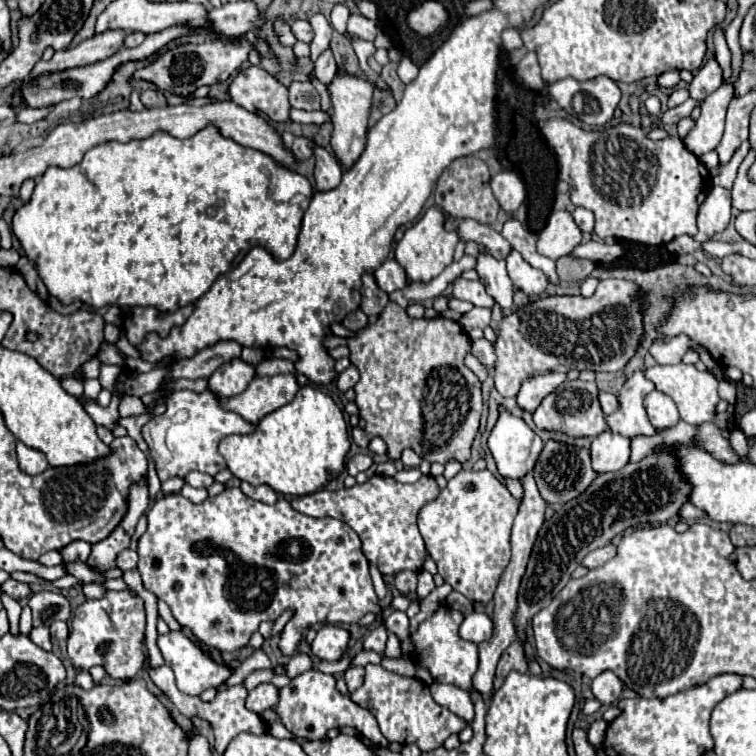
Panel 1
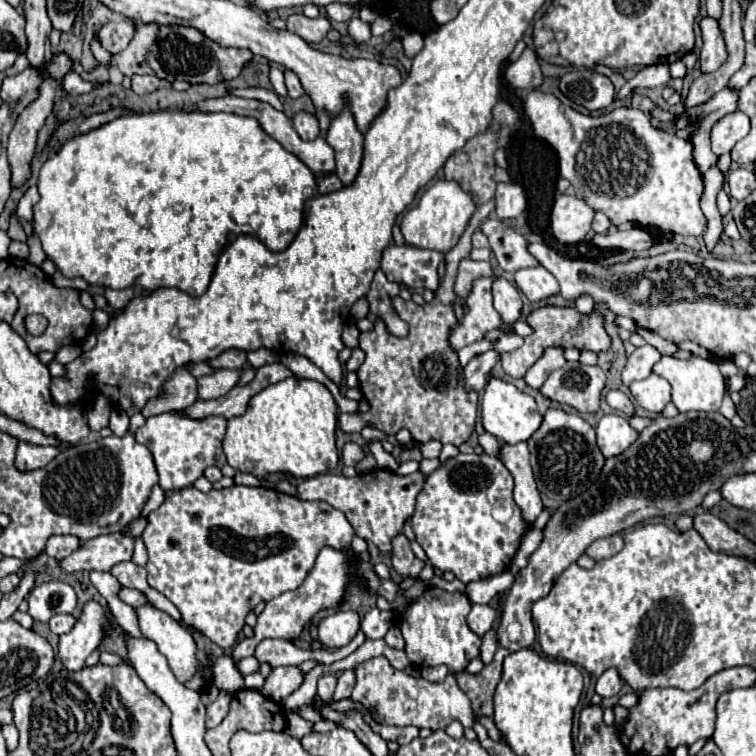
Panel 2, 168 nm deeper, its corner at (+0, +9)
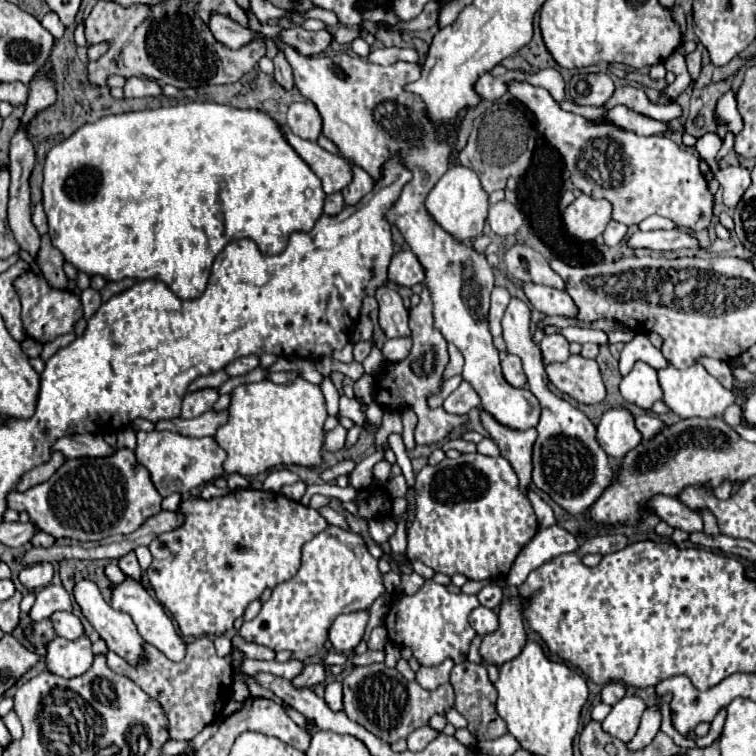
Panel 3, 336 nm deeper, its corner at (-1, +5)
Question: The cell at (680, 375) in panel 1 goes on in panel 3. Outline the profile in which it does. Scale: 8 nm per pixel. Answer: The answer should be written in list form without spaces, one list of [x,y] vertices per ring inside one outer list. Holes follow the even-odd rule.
[[[693,364],[687,370],[677,370],[673,366],[667,366],[657,372],[659,384],[663,388],[663,402],[671,412],[675,412],[679,418],[719,418],[723,416],[725,408],[735,402],[733,390],[725,388],[717,378],[713,378],[701,364]]]

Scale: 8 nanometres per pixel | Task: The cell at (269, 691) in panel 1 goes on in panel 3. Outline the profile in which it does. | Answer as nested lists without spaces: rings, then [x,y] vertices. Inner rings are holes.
[[[311,662],[303,668],[303,672],[297,678],[293,678],[293,684],[297,688],[305,688],[305,686],[313,688],[317,684],[323,684],[325,680],[327,680],[327,668],[321,662]]]

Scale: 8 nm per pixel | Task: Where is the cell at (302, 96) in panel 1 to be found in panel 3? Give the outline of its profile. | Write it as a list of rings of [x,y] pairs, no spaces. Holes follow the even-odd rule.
[[[277,52],[273,56],[273,64],[275,64],[275,80],[285,86],[291,88],[293,86],[293,72],[291,72],[291,64],[287,62],[287,58],[283,56],[283,52]]]

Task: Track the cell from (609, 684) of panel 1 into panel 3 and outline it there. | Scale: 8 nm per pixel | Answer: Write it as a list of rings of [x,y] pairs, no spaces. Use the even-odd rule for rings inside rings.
[[[609,682],[609,684],[605,684],[603,690],[601,690],[601,700],[603,700],[605,704],[609,704],[609,706],[617,704],[623,696],[625,696],[625,686],[623,686],[621,682]]]

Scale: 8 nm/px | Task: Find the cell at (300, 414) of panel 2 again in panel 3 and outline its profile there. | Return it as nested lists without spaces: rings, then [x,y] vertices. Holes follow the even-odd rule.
[[[295,378],[293,382],[289,382],[289,384],[273,384],[271,380],[261,380],[261,382],[249,382],[249,384],[241,384],[241,386],[237,386],[233,392],[231,392],[231,404],[229,404],[229,408],[227,408],[227,412],[229,412],[229,418],[227,418],[227,422],[225,424],[221,424],[219,428],[217,428],[217,434],[215,434],[215,440],[217,440],[217,444],[227,452],[227,460],[225,460],[225,464],[223,464],[223,468],[225,468],[225,472],[227,474],[233,474],[233,472],[237,472],[237,474],[241,474],[241,476],[259,476],[259,474],[265,474],[269,468],[273,468],[273,466],[279,466],[279,464],[299,464],[299,466],[317,466],[319,462],[321,462],[321,446],[323,446],[323,438],[325,438],[325,434],[323,434],[323,422],[327,420],[327,408],[325,408],[325,400],[323,400],[323,394],[321,394],[321,388],[317,386],[317,384],[311,384],[311,382],[307,382],[305,378]]]

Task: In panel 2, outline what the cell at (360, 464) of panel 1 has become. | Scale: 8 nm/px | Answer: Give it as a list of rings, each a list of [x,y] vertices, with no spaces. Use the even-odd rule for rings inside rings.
[[[348,442],[348,444],[344,446],[344,450],[342,450],[342,462],[344,462],[346,466],[356,466],[362,458],[364,458],[364,450],[362,450],[358,444]]]

